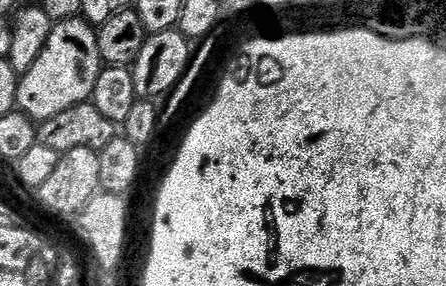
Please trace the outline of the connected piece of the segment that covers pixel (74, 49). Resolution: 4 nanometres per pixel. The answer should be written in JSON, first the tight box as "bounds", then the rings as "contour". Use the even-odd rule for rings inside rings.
{"bounds":[17,17,102,121],"contour":[[[80,17],[55,23],[43,53],[39,53],[35,65],[31,65],[28,73],[20,76],[17,107],[33,120],[44,121],[55,117],[55,113],[63,113],[63,109],[90,102],[102,66],[94,24],[86,23]]]}

